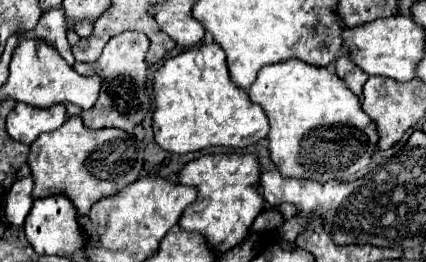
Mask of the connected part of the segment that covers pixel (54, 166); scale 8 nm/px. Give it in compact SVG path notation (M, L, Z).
M78 116L68 118L58 130L38 136L30 144L30 174L34 178L34 198L64 194L80 216L104 196L112 196L136 182L142 174L142 144L128 132L116 128L88 130Z

